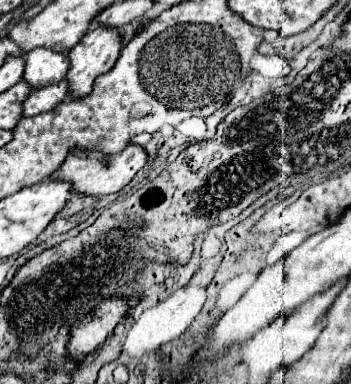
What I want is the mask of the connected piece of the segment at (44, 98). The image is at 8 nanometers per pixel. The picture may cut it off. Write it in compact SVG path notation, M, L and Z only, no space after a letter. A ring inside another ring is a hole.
M64 80L52 86L36 88L22 102L22 116L36 116L36 114L48 112L50 108L60 104L66 96L68 96L68 84L64 84Z

